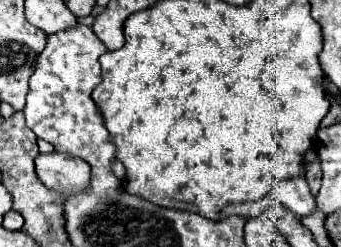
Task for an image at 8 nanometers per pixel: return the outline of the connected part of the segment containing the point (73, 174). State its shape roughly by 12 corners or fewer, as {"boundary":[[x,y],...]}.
{"boundary":[[58,151],[36,157],[36,175],[54,191],[88,187],[86,161]]}

